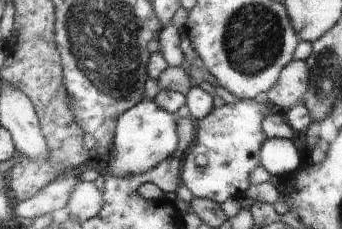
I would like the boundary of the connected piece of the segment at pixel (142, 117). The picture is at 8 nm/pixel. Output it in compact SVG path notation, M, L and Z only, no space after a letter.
M155 98L143 100L141 104L137 104L129 112L125 112L117 124L115 150L111 152L111 158L107 158L111 176L123 178L123 176L145 174L149 170L155 170L159 164L163 164L167 158L171 158L171 154L179 148L181 134L177 132L177 128L179 128L177 114L163 108Z

